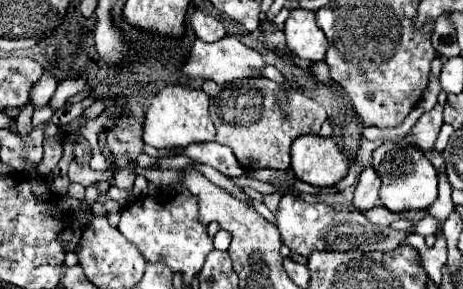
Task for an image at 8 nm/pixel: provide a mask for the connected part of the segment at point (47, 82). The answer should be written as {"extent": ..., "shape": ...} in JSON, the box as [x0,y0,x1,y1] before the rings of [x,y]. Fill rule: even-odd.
{"extent":[31,71,59,107],"shape":[[[45,71],[43,77],[35,83],[35,93],[33,93],[33,97],[31,97],[31,101],[35,103],[35,107],[47,105],[49,99],[53,97],[57,85],[59,85],[59,79],[57,79],[51,71]]]}

